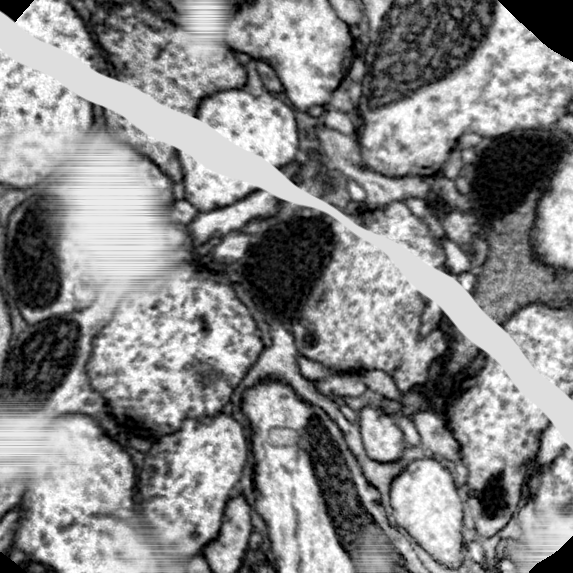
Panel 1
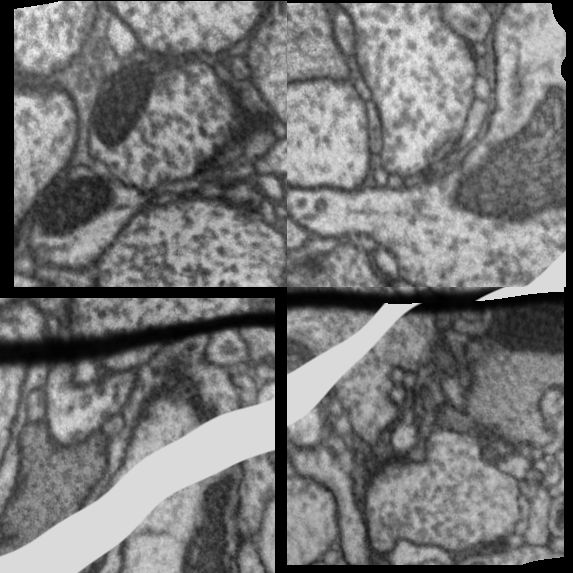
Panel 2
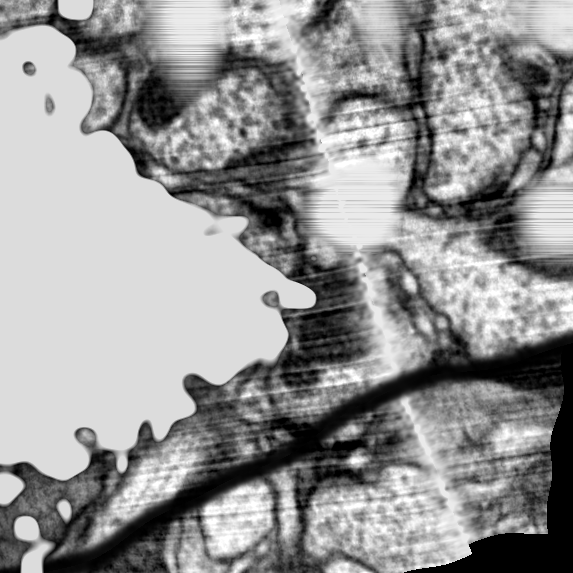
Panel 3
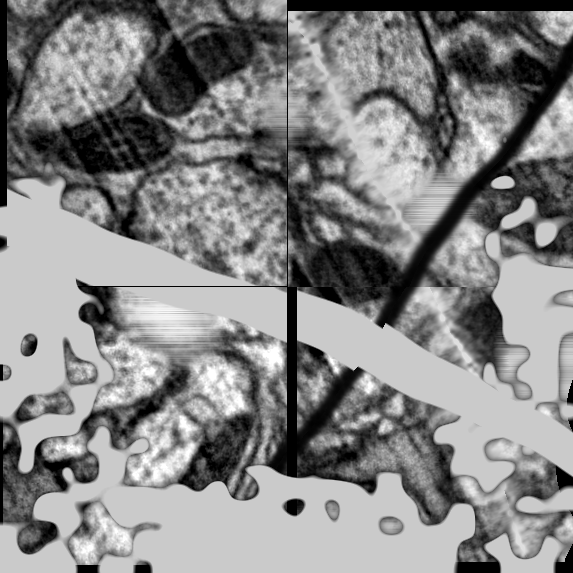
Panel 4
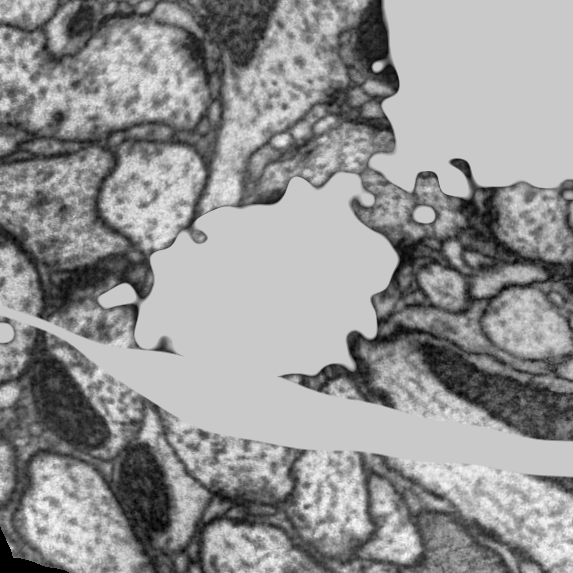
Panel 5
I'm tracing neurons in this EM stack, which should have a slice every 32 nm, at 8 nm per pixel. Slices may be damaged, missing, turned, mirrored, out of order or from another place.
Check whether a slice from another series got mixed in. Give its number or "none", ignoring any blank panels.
none

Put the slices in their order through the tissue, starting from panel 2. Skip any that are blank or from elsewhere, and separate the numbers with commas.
2, 3, 5, 1, 4

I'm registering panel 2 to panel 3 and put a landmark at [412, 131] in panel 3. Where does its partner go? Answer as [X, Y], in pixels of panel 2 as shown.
[359, 108]

